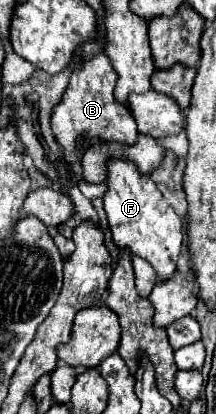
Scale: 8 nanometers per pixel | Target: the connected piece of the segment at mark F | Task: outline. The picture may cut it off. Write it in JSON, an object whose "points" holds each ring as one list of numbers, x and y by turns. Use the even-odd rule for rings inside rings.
{"points":[[123,159,107,161,107,193,103,195,103,209,107,213,107,223,111,237,117,247,127,247,133,255,143,257,157,271,161,281,169,279,179,261,181,241,183,241,183,221,173,211,171,205,163,201,149,175,141,175,137,165]]}

